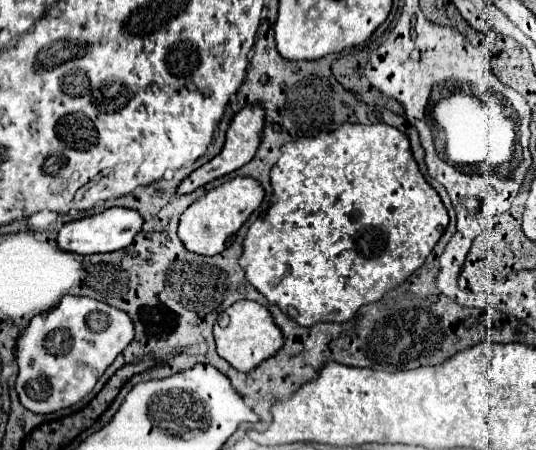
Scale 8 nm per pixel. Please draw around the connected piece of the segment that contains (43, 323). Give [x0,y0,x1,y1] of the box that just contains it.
[16,295,134,413]

